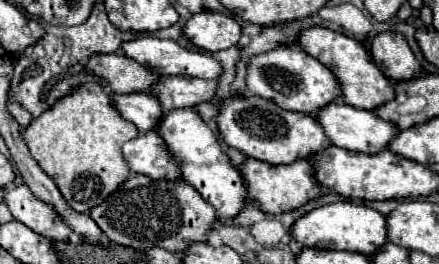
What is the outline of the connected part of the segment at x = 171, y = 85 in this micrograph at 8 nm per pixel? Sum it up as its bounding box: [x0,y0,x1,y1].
[152,77,218,111]

